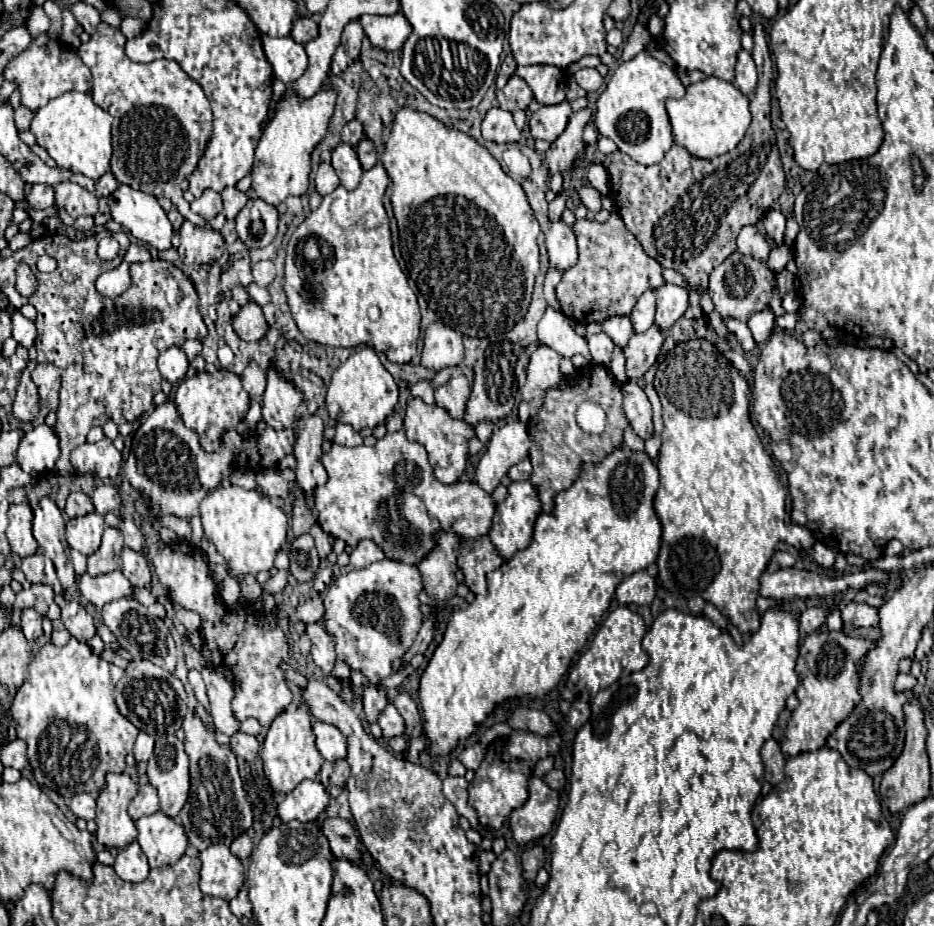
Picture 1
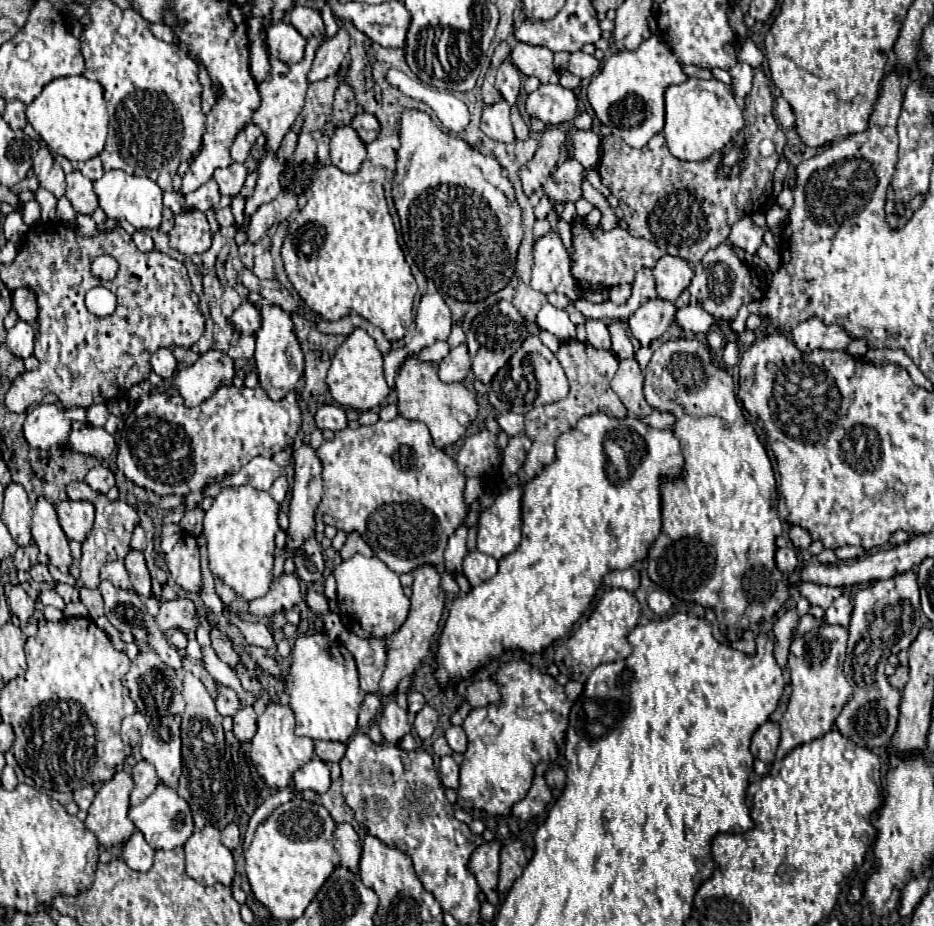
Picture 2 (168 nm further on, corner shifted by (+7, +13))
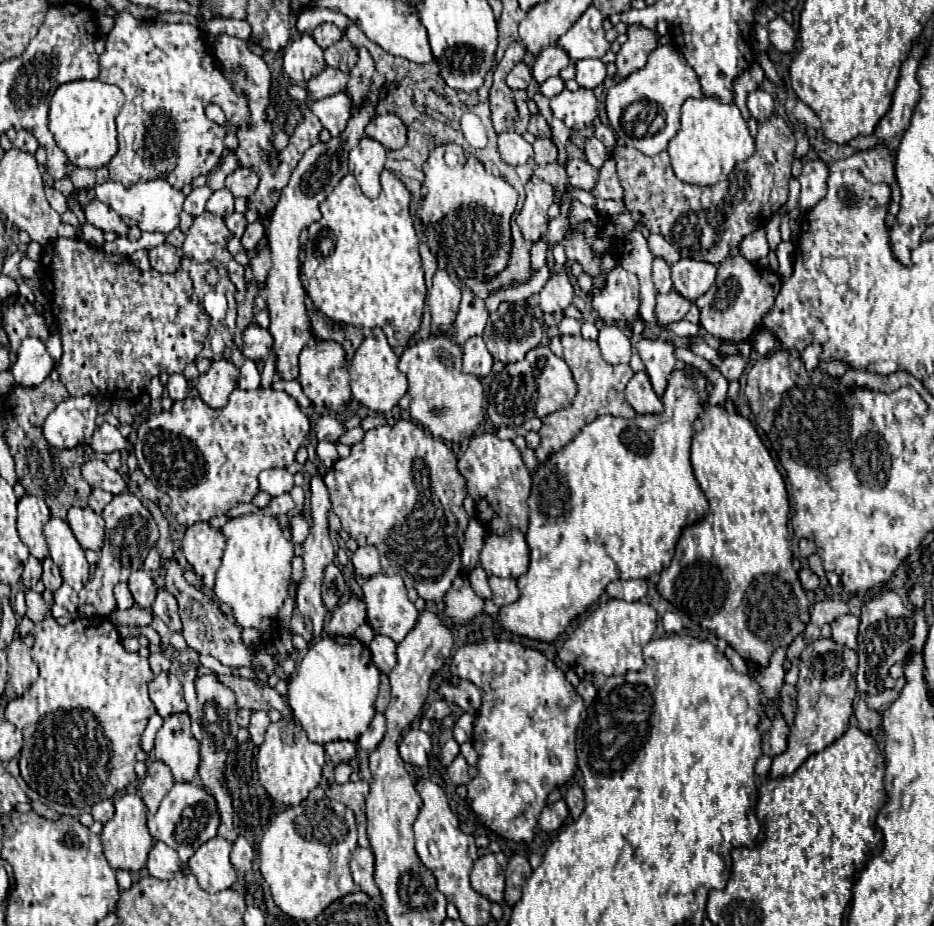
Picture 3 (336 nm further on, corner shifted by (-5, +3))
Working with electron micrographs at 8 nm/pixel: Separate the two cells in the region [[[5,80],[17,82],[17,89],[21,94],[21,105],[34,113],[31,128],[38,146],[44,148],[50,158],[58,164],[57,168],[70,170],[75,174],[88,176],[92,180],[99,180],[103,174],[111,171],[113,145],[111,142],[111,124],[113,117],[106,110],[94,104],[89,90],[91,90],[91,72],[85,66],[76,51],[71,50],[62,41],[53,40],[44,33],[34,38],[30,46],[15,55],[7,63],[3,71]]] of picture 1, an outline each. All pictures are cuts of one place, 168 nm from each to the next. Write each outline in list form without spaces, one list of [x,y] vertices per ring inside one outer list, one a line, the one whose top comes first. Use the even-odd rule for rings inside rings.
[[[44,33],[34,38],[30,46],[15,55],[3,71],[5,80],[17,82],[21,94],[21,105],[36,113],[41,106],[66,92],[89,93],[91,90],[91,72],[85,66],[76,51],[71,50],[62,41],[53,40]]]
[[[66,92],[41,106],[34,113],[29,129],[34,134],[38,146],[44,148],[50,158],[58,164],[57,168],[70,170],[97,181],[103,174],[111,171],[112,123],[113,117],[94,104],[90,93]]]

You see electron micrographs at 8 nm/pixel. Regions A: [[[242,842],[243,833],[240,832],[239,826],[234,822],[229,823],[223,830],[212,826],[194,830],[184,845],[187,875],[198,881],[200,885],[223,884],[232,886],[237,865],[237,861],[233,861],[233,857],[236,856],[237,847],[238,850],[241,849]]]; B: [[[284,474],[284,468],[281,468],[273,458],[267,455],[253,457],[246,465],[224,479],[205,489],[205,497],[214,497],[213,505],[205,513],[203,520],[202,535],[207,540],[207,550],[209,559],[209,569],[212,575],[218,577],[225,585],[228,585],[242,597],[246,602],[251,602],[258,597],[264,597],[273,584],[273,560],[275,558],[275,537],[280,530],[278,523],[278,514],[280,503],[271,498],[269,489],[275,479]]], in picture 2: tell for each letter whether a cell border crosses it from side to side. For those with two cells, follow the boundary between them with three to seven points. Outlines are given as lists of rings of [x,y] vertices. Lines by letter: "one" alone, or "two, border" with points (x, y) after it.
A: two, border (220, 830), (220, 840), (234, 853)
B: two, border (268, 491), (251, 487), (248, 484), (238, 486), (227, 485), (214, 497)

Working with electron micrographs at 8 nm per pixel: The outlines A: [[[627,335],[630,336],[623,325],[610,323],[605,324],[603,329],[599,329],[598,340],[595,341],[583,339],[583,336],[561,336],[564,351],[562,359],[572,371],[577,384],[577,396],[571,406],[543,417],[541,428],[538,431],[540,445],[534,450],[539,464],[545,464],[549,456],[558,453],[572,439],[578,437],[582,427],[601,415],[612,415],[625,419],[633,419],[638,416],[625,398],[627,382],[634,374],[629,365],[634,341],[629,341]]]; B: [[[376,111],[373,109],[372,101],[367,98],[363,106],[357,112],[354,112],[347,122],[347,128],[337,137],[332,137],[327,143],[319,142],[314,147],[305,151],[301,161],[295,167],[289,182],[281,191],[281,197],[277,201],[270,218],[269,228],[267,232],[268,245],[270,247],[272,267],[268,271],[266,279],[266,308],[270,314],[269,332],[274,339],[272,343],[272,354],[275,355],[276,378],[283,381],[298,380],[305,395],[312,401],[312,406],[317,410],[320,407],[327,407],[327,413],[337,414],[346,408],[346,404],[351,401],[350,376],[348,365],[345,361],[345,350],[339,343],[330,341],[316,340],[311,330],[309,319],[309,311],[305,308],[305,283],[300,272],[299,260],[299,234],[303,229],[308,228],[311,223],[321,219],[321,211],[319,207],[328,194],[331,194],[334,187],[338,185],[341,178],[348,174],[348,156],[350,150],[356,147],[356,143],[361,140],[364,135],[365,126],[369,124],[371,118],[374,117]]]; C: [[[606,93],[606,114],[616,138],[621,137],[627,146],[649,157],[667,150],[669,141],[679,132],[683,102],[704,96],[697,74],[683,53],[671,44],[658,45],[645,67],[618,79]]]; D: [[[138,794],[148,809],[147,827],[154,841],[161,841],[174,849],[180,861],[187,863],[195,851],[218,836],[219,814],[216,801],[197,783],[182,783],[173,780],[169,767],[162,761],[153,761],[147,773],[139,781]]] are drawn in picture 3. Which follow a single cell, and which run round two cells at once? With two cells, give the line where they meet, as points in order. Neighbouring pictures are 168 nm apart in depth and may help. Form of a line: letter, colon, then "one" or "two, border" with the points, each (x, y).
A: two, border (598, 340), (597, 344), (600, 353), (609, 363), (628, 364)
B: two, border (314, 338), (298, 355), (298, 380)
C: one
D: two, border (176, 782), (164, 795), (158, 804), (157, 810), (149, 817)

